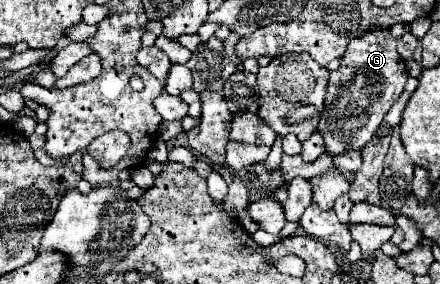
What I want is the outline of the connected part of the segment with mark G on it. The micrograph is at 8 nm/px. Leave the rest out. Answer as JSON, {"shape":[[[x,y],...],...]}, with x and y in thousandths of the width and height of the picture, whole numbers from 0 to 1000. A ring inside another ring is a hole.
{"shape":[[[848,92],[820,134],[798,141],[789,183],[775,204],[770,246],[752,254],[739,380],[720,444],[720,465],[739,493],[743,535],[780,542],[793,528],[820,528],[839,500],[839,479],[848,479],[848,465],[870,430],[875,394],[911,331],[920,282],[920,218],[911,211],[898,169],[898,134],[880,99]]]}

